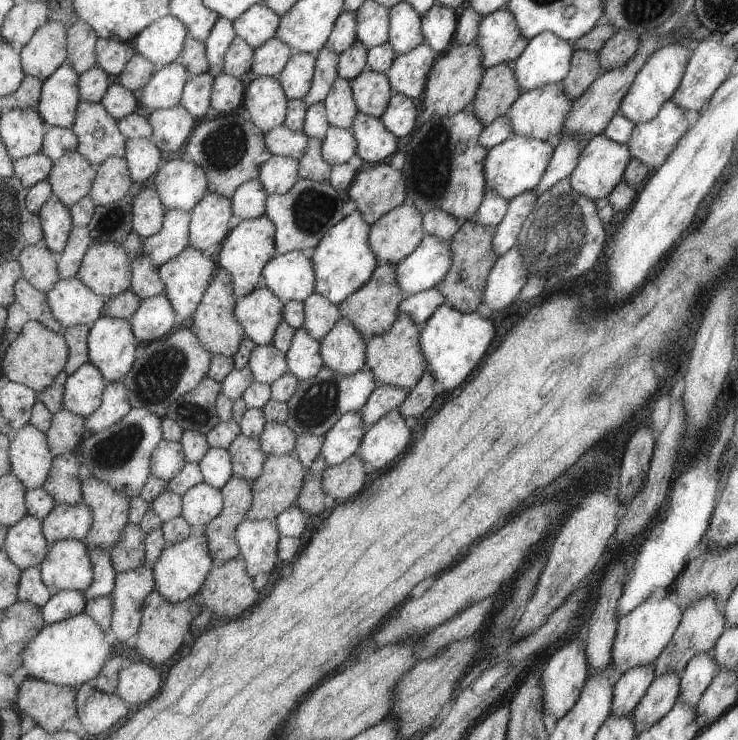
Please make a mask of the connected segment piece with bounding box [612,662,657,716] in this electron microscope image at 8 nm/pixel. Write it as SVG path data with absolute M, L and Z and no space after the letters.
M654 662L651 665L636 667L624 673L616 682L612 713L621 716L631 715L656 678Z

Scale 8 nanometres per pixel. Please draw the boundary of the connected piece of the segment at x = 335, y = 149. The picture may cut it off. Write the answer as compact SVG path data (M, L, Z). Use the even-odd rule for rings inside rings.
M330 126L327 137L323 142L323 159L331 166L349 163L355 156L357 138L351 129L341 129Z

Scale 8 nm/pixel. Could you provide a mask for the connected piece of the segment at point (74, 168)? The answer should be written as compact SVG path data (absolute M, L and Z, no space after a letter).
M74 151L54 162L48 180L55 198L71 208L91 194L97 174L97 167Z

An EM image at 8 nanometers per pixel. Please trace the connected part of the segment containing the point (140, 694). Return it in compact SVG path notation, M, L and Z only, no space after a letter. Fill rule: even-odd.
M133 661L119 674L118 696L129 706L147 704L163 686L159 672L147 661Z

